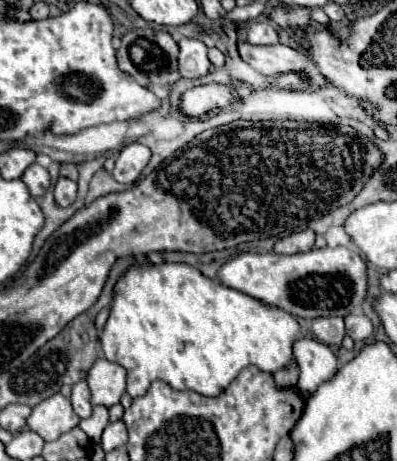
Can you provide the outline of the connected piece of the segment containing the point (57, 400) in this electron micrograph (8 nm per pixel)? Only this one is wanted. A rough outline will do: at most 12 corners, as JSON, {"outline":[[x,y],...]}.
{"outline":[[60,393],[38,403],[28,427],[44,441],[72,431],[80,417]]}

